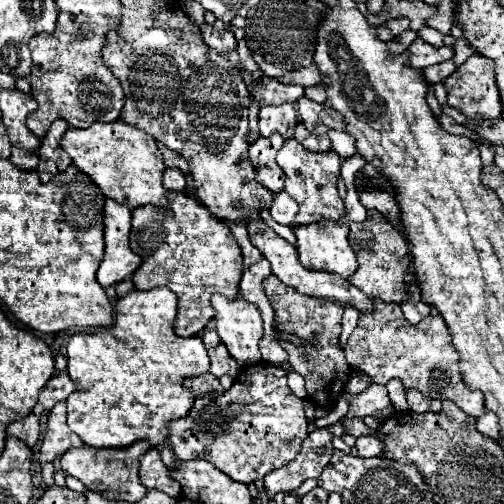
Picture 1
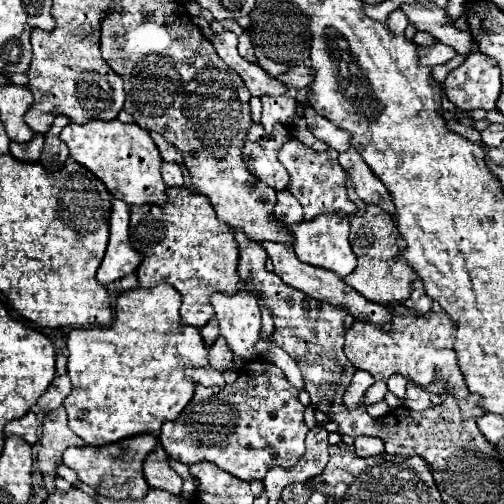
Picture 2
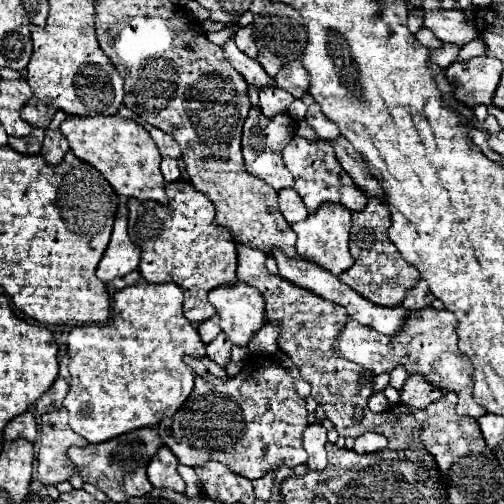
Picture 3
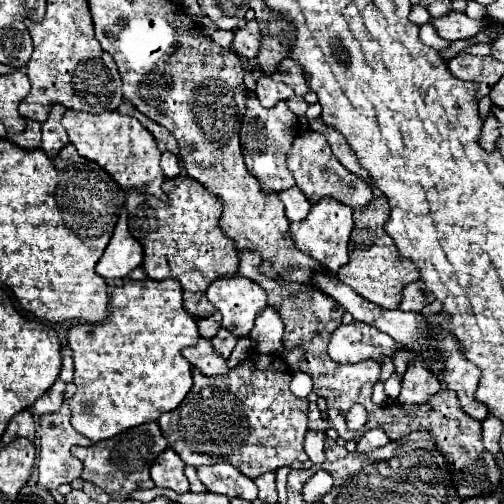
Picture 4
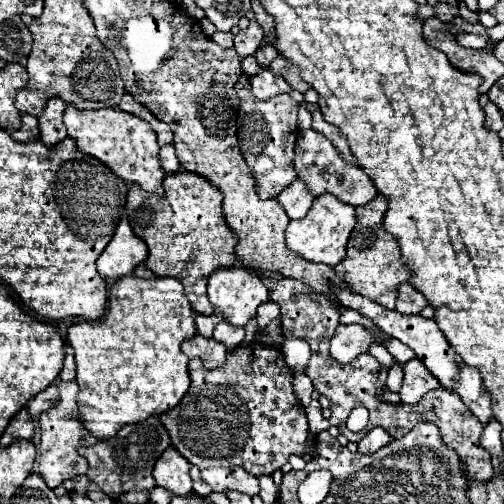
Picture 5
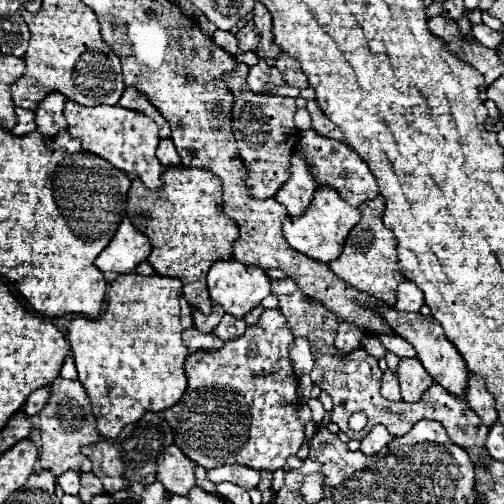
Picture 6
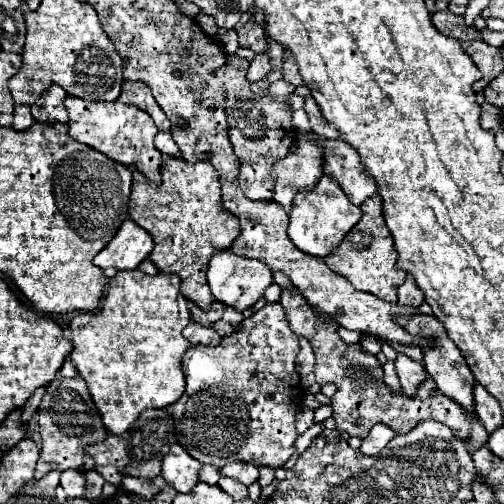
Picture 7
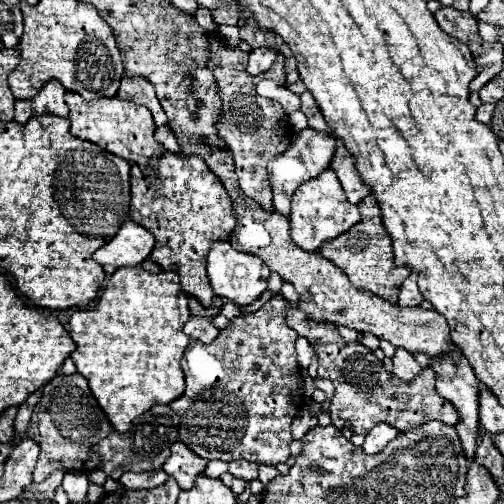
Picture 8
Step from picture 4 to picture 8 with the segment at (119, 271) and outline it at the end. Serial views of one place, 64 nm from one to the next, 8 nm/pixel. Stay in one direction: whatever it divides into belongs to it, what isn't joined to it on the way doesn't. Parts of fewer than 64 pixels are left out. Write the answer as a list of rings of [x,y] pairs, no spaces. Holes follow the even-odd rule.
[[[126,220],[116,236],[94,252],[94,260],[102,266],[112,264],[116,268],[138,266],[150,256],[152,248],[154,236],[146,228],[134,224],[132,220]]]

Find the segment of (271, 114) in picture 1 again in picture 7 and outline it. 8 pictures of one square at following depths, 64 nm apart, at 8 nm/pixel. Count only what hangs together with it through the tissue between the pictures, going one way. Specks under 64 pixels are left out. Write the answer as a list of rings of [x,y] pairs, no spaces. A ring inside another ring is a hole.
[[[256,54],[256,58],[250,62],[250,70],[246,74],[246,78],[254,84],[254,82],[260,82],[264,80],[268,74],[270,74],[272,66],[270,66],[270,58],[266,54]]]

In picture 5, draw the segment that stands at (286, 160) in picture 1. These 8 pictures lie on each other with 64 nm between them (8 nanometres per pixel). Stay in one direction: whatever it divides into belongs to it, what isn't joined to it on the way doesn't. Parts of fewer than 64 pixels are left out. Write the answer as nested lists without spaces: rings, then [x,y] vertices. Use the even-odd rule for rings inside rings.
[[[312,128],[298,132],[296,150],[294,150],[294,170],[298,172],[298,178],[308,184],[308,190],[312,192],[314,198],[328,192],[328,194],[334,194],[340,202],[356,208],[356,206],[368,204],[378,194],[368,174],[360,166],[352,166],[344,162],[336,152],[336,148],[332,146],[332,142],[320,132],[314,132]]]

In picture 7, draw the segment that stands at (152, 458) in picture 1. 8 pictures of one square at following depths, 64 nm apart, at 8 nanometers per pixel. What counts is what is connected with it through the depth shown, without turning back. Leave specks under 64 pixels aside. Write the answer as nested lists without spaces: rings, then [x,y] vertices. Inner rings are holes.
[[[172,444],[170,452],[162,460],[160,476],[176,490],[176,492],[190,492],[190,488],[198,482],[200,462],[194,460],[180,444]]]

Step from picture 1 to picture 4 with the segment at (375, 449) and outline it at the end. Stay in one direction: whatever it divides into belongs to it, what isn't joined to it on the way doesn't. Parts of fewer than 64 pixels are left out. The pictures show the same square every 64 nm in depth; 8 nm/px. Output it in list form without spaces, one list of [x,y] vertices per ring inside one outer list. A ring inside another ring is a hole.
[[[374,428],[374,430],[368,430],[358,442],[356,442],[356,450],[358,452],[372,452],[380,446],[386,446],[390,440],[386,436],[386,432],[382,428]]]

